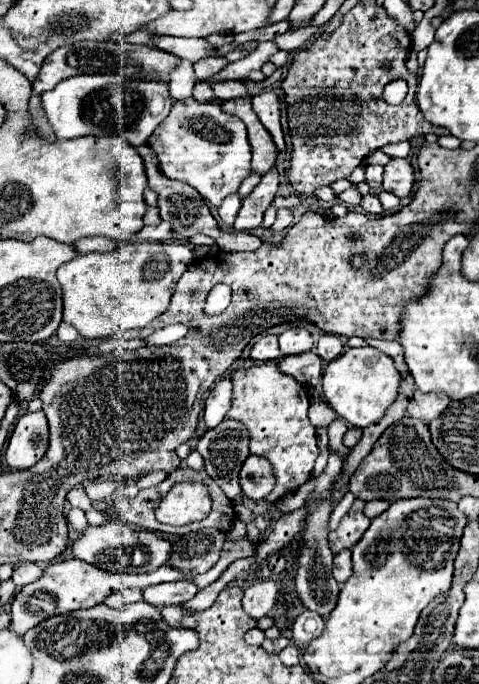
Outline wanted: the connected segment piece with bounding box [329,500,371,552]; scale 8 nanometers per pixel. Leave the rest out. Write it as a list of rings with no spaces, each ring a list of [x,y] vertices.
[[[355,500],[351,510],[341,518],[341,524],[329,534],[329,548],[333,552],[353,548],[369,528],[371,520],[363,514],[363,506],[363,500]]]

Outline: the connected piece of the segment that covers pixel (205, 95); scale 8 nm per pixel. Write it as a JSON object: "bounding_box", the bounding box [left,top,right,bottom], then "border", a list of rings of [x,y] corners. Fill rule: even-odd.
{"bounding_box":[193,82,215,102],"border":[[[197,82],[197,84],[195,84],[195,88],[193,88],[193,98],[199,100],[199,102],[211,102],[211,100],[215,100],[211,86],[207,86],[205,82]]]}

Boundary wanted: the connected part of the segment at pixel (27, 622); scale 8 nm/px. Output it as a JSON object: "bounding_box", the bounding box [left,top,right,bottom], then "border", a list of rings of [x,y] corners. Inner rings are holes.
{"bounding_box":[11,558,185,636],"border":[[[77,558],[63,560],[63,562],[51,562],[43,570],[43,576],[39,580],[23,586],[23,590],[13,598],[13,602],[11,602],[11,630],[15,634],[23,636],[29,628],[43,622],[49,616],[67,614],[67,612],[81,610],[81,608],[93,608],[117,590],[125,590],[125,588],[141,588],[143,590],[153,584],[175,582],[175,580],[185,580],[185,576],[181,576],[181,572],[173,572],[173,568],[165,568],[165,566],[161,566],[155,572],[145,572],[145,574],[113,574],[113,572],[93,568],[91,564],[83,564],[83,560],[77,560]]]}

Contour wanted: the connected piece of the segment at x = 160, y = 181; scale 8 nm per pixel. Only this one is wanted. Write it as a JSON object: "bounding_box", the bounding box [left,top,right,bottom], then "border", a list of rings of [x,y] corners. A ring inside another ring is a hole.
{"bounding_box":[137,144,219,240],"border":[[[143,144],[137,148],[139,156],[143,158],[143,164],[145,164],[145,174],[147,174],[147,180],[149,180],[149,188],[153,192],[159,194],[159,212],[161,212],[161,220],[165,222],[171,222],[173,230],[179,232],[185,240],[189,240],[191,236],[195,234],[205,234],[205,236],[211,236],[211,238],[217,238],[219,236],[219,226],[217,226],[217,220],[213,218],[213,214],[209,212],[205,200],[201,198],[201,194],[191,188],[189,184],[185,182],[175,182],[175,180],[169,180],[165,176],[161,176],[161,170],[157,168],[157,156],[155,152],[151,150],[151,146]]]}

